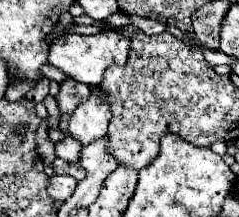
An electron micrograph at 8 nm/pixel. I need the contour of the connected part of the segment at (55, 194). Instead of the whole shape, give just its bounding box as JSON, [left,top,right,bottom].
[48,175,76,201]

